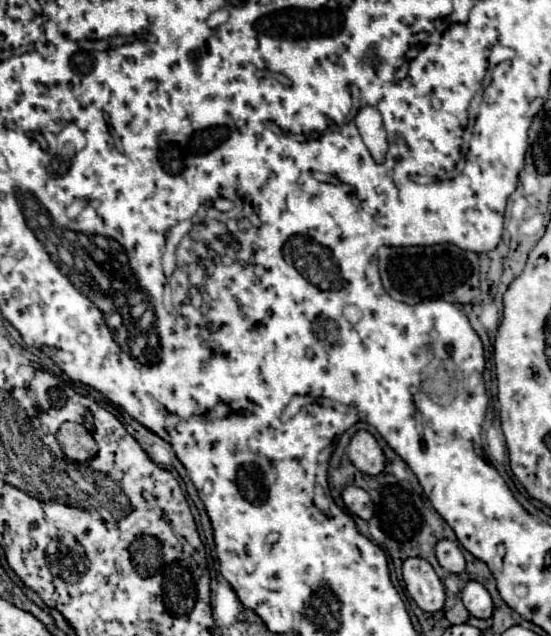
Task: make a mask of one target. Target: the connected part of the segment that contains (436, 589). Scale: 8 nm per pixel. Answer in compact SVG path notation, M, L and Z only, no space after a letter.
M408 558L402 566L408 594L424 612L438 612L444 606L444 586L434 568L422 558Z

